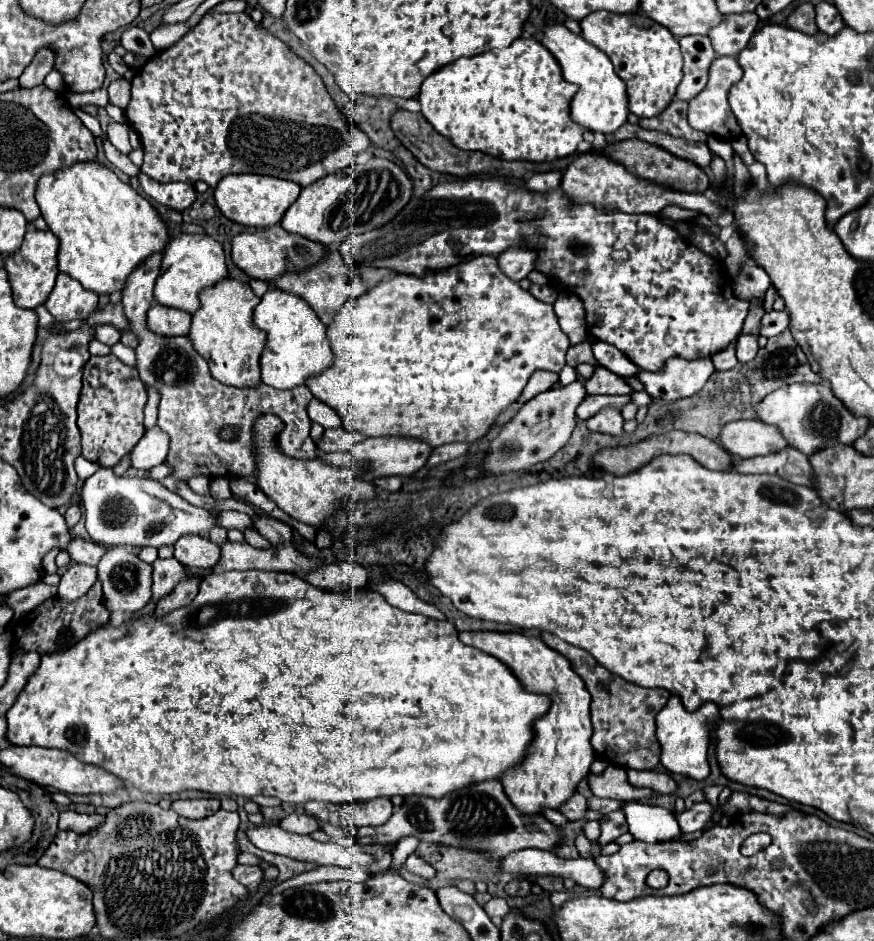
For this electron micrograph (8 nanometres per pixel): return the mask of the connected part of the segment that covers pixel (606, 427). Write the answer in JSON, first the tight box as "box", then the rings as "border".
{"box":[586,410,624,436],"border":[[[604,410],[604,412],[598,412],[596,416],[592,416],[588,422],[586,422],[588,430],[590,432],[600,432],[600,434],[610,434],[610,436],[620,436],[624,432],[624,418],[620,412],[616,410]]]}

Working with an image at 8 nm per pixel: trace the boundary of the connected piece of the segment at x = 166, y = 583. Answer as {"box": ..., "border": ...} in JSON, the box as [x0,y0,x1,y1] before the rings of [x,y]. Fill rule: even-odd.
{"box":[152,558,202,602],"border":[[[158,558],[152,564],[154,572],[152,572],[152,602],[160,602],[164,596],[168,596],[182,580],[188,578],[198,578],[202,580],[202,576],[192,576],[186,572],[186,568],[176,560],[176,558]]]}

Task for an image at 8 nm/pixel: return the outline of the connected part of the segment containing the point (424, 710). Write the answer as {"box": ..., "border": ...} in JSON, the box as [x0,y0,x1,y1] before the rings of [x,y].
{"box":[6,570,552,804],"border":[[[246,570],[246,572],[224,572],[224,574],[210,574],[208,578],[202,580],[200,584],[200,592],[198,596],[192,600],[190,606],[184,606],[172,614],[168,614],[168,618],[138,618],[138,620],[130,620],[124,622],[118,628],[110,628],[104,626],[96,632],[92,632],[92,636],[84,638],[80,644],[76,644],[76,648],[64,650],[64,652],[54,652],[54,654],[44,654],[38,672],[32,676],[30,684],[24,688],[24,692],[18,696],[16,704],[12,706],[12,710],[8,710],[6,718],[8,718],[8,740],[12,744],[36,744],[36,746],[48,746],[48,748],[60,748],[66,750],[74,756],[78,756],[78,760],[86,762],[86,764],[96,764],[102,766],[104,770],[108,770],[110,774],[118,776],[124,782],[130,782],[132,786],[144,790],[144,792],[152,792],[152,794],[174,794],[174,792],[182,792],[182,790],[200,790],[200,792],[210,792],[210,794],[224,794],[224,796],[244,796],[244,798],[252,798],[258,794],[264,796],[276,796],[282,802],[290,802],[290,804],[306,804],[310,800],[316,802],[332,802],[332,804],[344,804],[344,802],[364,802],[364,800],[374,800],[380,796],[392,798],[396,794],[400,796],[430,796],[430,798],[444,798],[450,792],[462,790],[466,786],[478,784],[478,782],[486,782],[486,780],[498,780],[502,778],[504,772],[508,772],[510,768],[516,768],[522,764],[522,760],[528,754],[528,748],[534,740],[534,724],[536,720],[540,720],[548,708],[550,708],[552,700],[548,696],[542,694],[532,694],[528,692],[520,680],[510,672],[510,668],[506,664],[502,664],[500,660],[496,660],[494,656],[488,656],[472,646],[466,646],[458,640],[458,630],[454,628],[454,624],[450,620],[434,620],[422,614],[408,614],[400,608],[390,606],[382,594],[374,592],[372,588],[354,588],[354,590],[346,590],[346,592],[332,592],[332,590],[322,590],[312,586],[310,582],[298,578],[296,574],[286,574],[286,572],[264,572],[264,570]]]}

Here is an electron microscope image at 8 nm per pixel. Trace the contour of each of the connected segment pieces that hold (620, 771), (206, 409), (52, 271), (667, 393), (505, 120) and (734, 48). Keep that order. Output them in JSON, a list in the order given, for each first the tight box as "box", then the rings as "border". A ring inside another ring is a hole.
[{"box":[588,764,656,802],"border":[[[608,764],[604,774],[600,774],[600,776],[590,774],[588,782],[590,782],[594,796],[598,796],[598,798],[614,798],[620,802],[642,802],[644,798],[650,800],[656,796],[656,792],[650,788],[632,786],[628,782],[626,770],[620,766],[614,766],[614,764]]]},{"box":[122,254,318,482],"border":[[[160,254],[150,256],[140,266],[140,270],[136,270],[136,272],[132,272],[132,276],[128,276],[128,288],[124,288],[124,292],[122,292],[122,306],[124,306],[124,314],[128,316],[128,322],[130,322],[130,332],[138,336],[136,368],[138,368],[140,380],[160,394],[158,426],[170,436],[170,450],[168,450],[168,456],[164,460],[164,464],[172,468],[170,476],[176,480],[182,480],[182,482],[188,482],[194,476],[206,476],[206,478],[256,476],[258,470],[256,470],[256,454],[254,454],[254,422],[264,414],[274,414],[284,424],[284,428],[276,436],[276,448],[280,448],[282,454],[286,454],[288,458],[308,458],[308,460],[318,458],[318,448],[316,448],[314,440],[310,438],[312,420],[308,418],[308,412],[306,412],[308,402],[314,398],[314,394],[310,392],[308,386],[292,388],[288,392],[276,390],[276,388],[266,386],[266,384],[262,384],[256,390],[240,390],[240,388],[224,386],[212,378],[210,368],[208,368],[208,360],[196,352],[196,348],[188,336],[160,336],[160,334],[150,330],[148,310],[154,306],[154,286],[156,286],[156,280],[160,276],[160,264],[162,264]],[[222,426],[238,426],[240,428],[238,438],[232,442],[220,440],[218,430]]]},{"box":[4,230,58,310],"border":[[[28,230],[24,236],[24,244],[20,252],[6,256],[4,268],[8,272],[8,280],[12,284],[12,296],[16,306],[20,308],[30,308],[34,310],[36,306],[42,306],[48,296],[54,290],[56,276],[58,276],[58,238],[52,232],[42,232],[42,230]]]},{"box":[640,358,714,402],"border":[[[710,358],[700,360],[668,360],[660,372],[640,372],[640,380],[652,398],[674,402],[696,394],[714,372]]]},{"box":[418,38,582,162],"border":[[[518,38],[504,50],[484,52],[472,58],[460,58],[432,72],[420,88],[418,100],[424,118],[442,134],[464,150],[490,152],[504,160],[550,162],[570,156],[582,142],[582,128],[570,120],[570,102],[578,92],[576,84],[562,78],[556,58],[536,38]]]},{"box":[708,12,760,56],"border":[[[754,12],[726,16],[724,24],[712,28],[712,32],[708,34],[716,54],[718,56],[738,56],[746,48],[758,22],[760,20]]]}]

